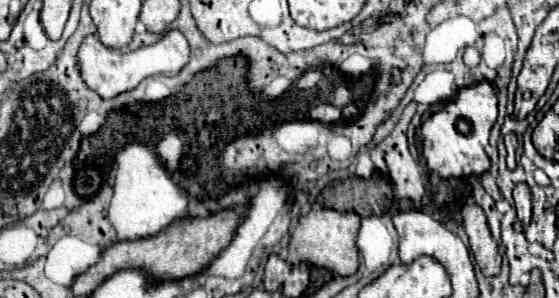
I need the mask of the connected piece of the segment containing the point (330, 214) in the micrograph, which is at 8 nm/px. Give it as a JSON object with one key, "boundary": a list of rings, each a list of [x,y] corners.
{"boundary":[[[312,206],[312,210],[298,220],[290,236],[290,252],[294,250],[300,260],[310,262],[320,268],[328,268],[340,276],[352,276],[358,270],[358,248],[356,236],[360,230],[360,216],[354,212],[336,212],[322,206]]]}

